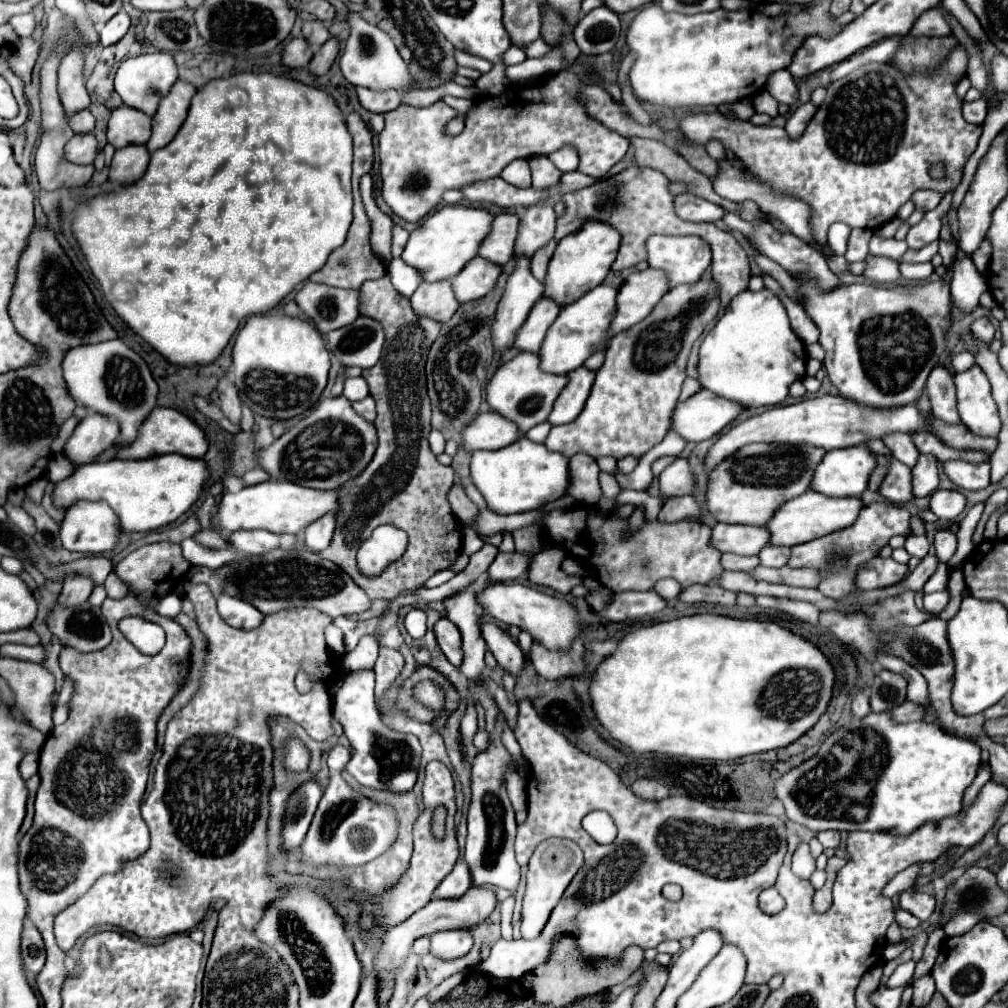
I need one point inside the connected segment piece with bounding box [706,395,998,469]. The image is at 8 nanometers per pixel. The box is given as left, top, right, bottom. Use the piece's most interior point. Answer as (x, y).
(831, 422)

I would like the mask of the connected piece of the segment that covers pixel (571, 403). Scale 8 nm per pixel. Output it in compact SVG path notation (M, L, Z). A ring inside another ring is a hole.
M578 367L576 371L568 373L570 383L564 387L564 391L560 393L560 397L554 403L554 409L548 417L548 421L552 425L564 425L574 421L580 411L584 409L584 403L590 395L590 387L594 383L594 371L586 369L586 367Z

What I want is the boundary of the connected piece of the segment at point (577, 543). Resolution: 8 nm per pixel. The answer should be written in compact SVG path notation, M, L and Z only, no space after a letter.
M456 479L456 483L462 485L466 495L478 505L480 513L476 519L476 533L480 537L500 533L500 531L514 531L522 529L526 525L542 521L546 533L560 543L570 555L592 559L596 555L596 563L588 563L596 575L598 581L608 587L614 593L620 591L648 591L654 587L658 579L672 577L682 587L690 587L694 583L710 583L712 579L720 577L724 571L720 567L720 551L712 547L710 537L712 529L708 523L700 521L678 521L678 523L662 523L662 521L646 521L638 533L634 533L628 539L622 539L622 533L628 525L628 521L618 521L612 515L600 515L598 511L590 509L574 509L574 511L562 511L554 509L550 513L542 511L528 511L528 513L514 513L514 515L498 515L488 509L484 503L484 497L472 483L464 483L462 479Z

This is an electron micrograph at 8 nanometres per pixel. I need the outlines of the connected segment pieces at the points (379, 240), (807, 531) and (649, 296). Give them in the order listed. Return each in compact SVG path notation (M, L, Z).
M364 175L360 179L360 193L362 193L362 201L366 207L366 213L372 221L372 251L376 257L382 259L384 267L388 267L388 263L392 261L392 253L390 253L390 241L392 241L392 229L394 229L394 221L376 205L374 195L372 195L372 177Z
M806 491L804 495L784 503L764 527L770 531L770 543L774 543L774 545L790 543L786 547L792 547L792 545L798 545L798 543L806 543L806 541L824 537L832 531L840 531L844 527L850 527L856 521L856 515L860 513L860 507L864 507L860 497L836 499L836 497L820 495L816 491Z
M652 267L644 271L632 271L618 289L618 311L610 331L620 333L646 319L668 291L670 287L664 271L656 271Z

